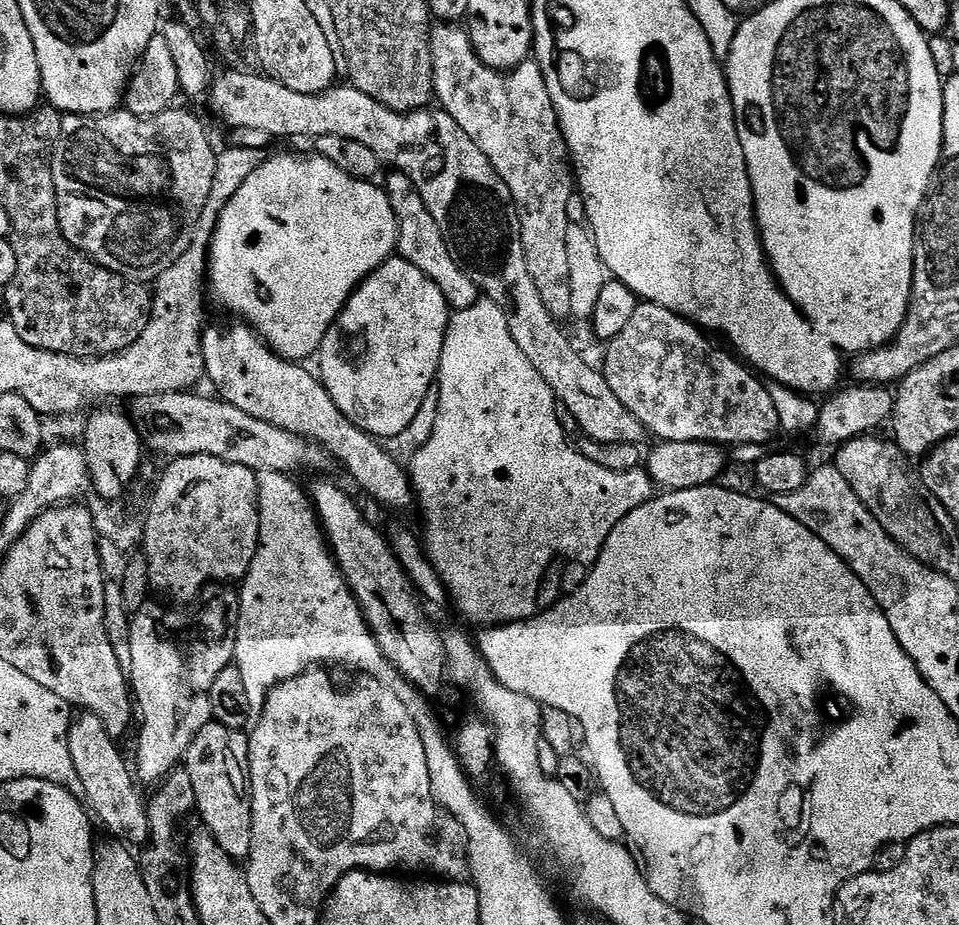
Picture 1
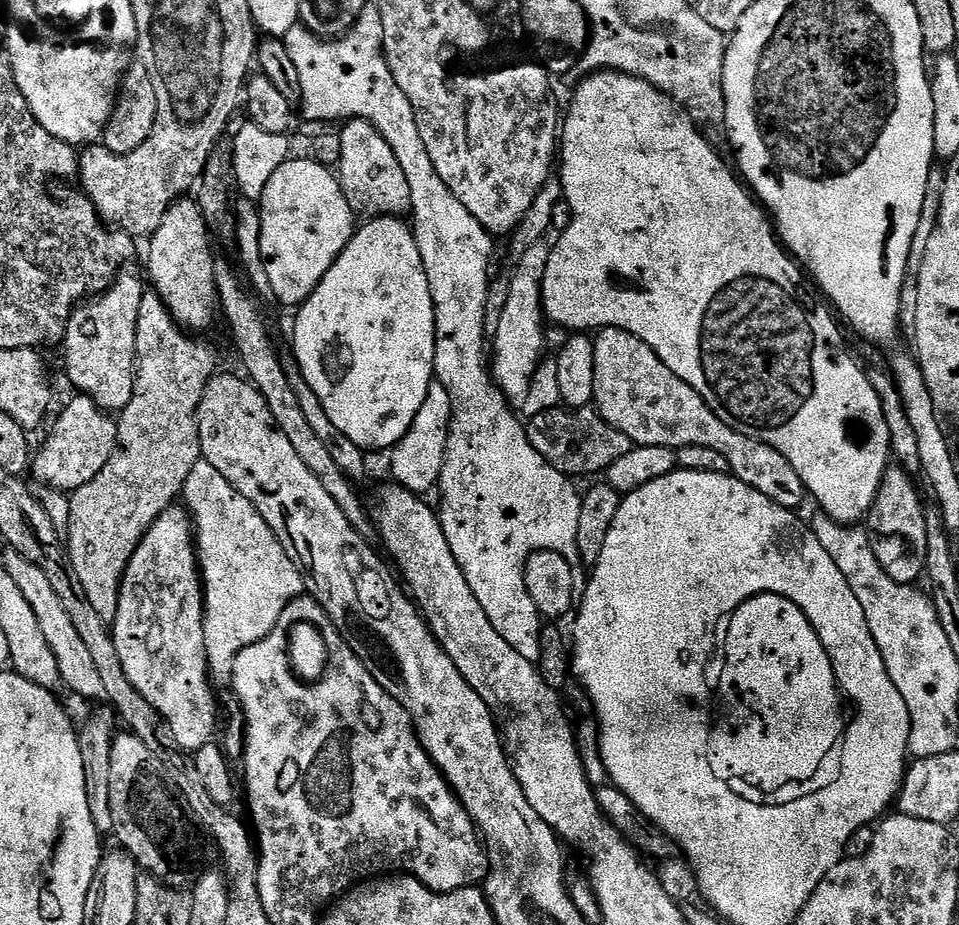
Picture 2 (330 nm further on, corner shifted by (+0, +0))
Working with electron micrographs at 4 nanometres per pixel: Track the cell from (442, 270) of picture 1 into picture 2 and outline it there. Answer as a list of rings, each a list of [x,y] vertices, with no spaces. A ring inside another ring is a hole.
[[[350,119],[339,129],[341,140],[341,158],[338,165],[338,179],[344,197],[357,213],[365,212],[365,217],[375,218],[377,216],[403,217],[412,207],[412,191],[406,174],[402,174],[402,166],[383,138],[379,130],[368,120]]]

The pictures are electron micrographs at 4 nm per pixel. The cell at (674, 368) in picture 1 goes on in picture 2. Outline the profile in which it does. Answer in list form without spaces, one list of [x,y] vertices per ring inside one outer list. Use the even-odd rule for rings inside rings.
[[[601,328],[595,333],[594,339],[594,408],[606,423],[622,430],[622,434],[629,436],[636,446],[668,447],[675,450],[702,446],[718,450],[728,457],[731,471],[737,480],[746,482],[754,490],[766,494],[766,498],[770,498],[775,504],[793,510],[799,509],[804,496],[806,500],[806,489],[794,466],[790,466],[790,462],[781,452],[774,450],[769,444],[762,443],[761,440],[745,436],[728,421],[718,418],[716,411],[700,397],[698,390],[682,382],[682,378],[678,378],[674,370],[670,370],[660,361],[653,348],[646,346],[646,342],[642,342],[625,328]]]

